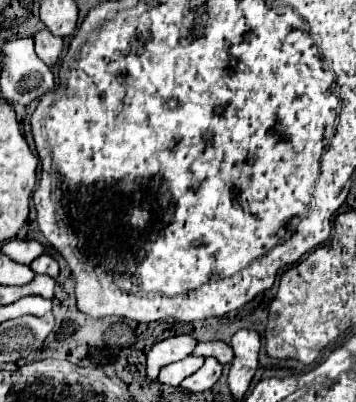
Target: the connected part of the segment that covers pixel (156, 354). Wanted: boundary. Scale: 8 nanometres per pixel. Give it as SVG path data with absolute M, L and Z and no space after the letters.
M175 335L155 343L153 349L147 353L147 375L151 379L157 379L161 367L189 357L195 345L197 345L197 339L191 335Z

